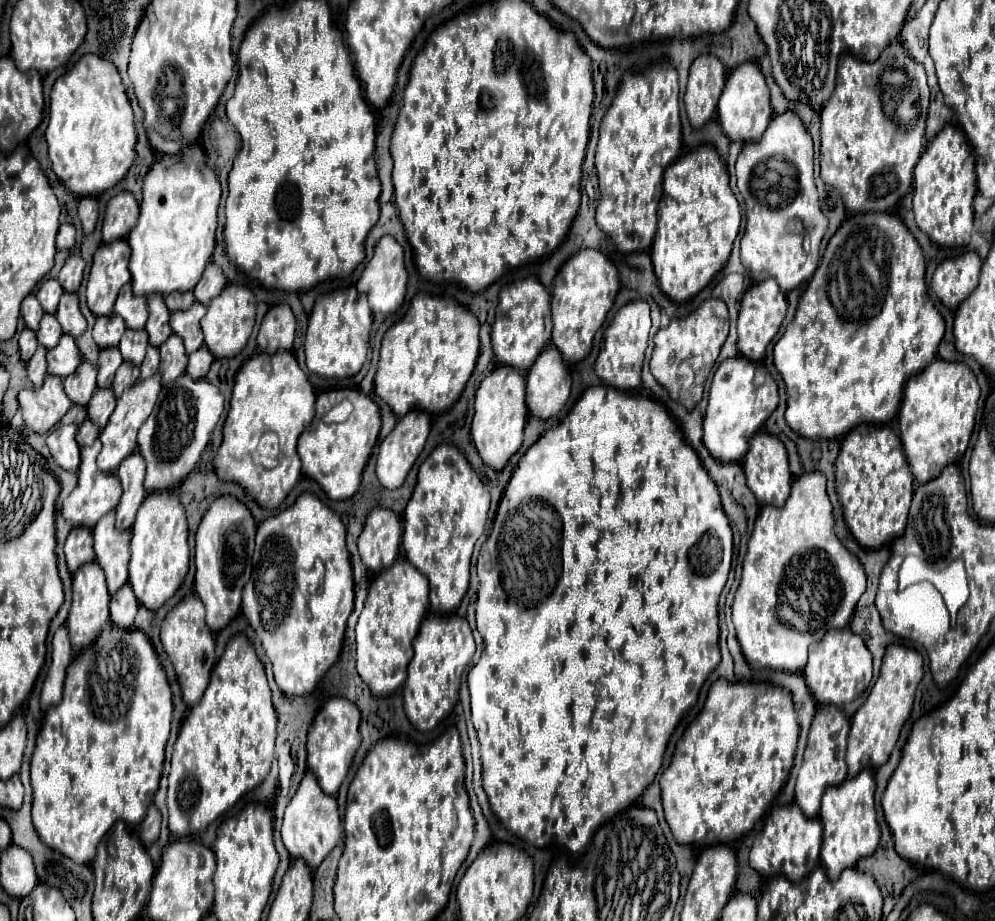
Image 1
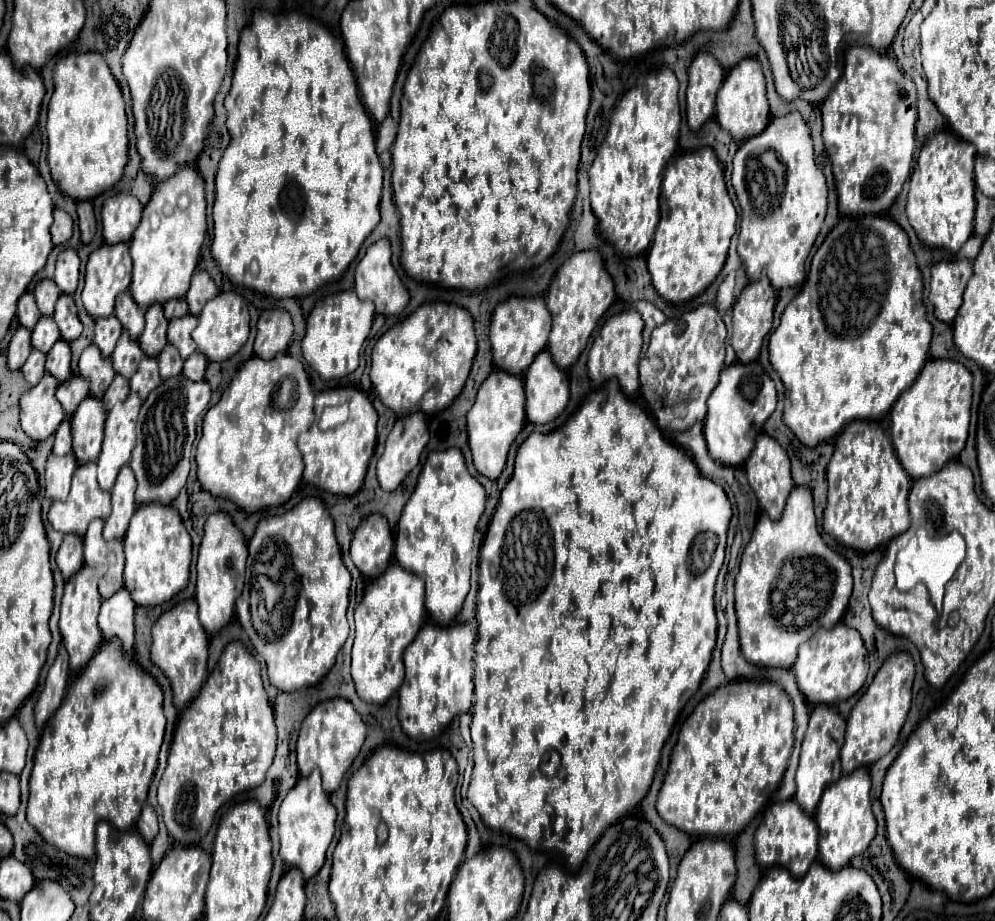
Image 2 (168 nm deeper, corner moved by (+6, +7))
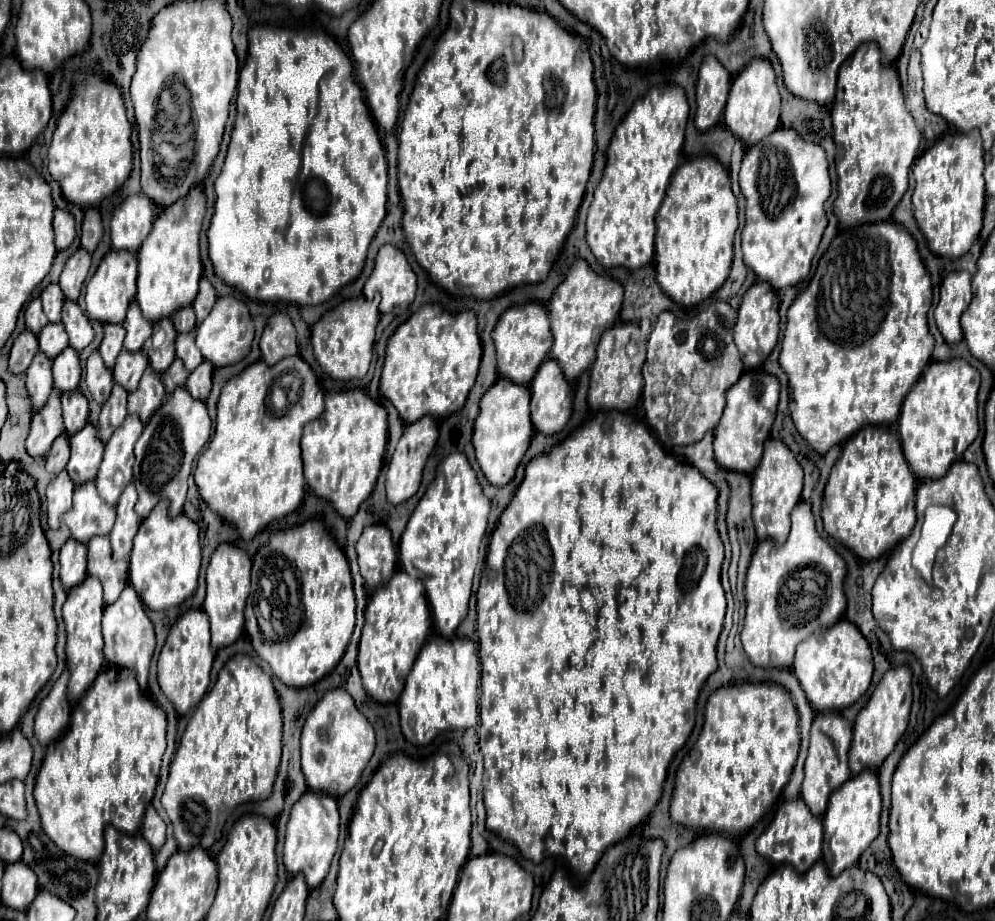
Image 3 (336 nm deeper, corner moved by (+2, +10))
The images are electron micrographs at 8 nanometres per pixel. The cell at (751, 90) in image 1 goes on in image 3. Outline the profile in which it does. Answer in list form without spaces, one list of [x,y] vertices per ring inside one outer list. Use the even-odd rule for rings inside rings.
[[[763,58],[751,60],[733,80],[727,106],[725,106],[725,126],[743,140],[745,146],[753,146],[755,142],[761,142],[767,134],[779,128],[779,110],[781,110],[781,98],[775,84],[775,72],[771,68],[771,62]]]

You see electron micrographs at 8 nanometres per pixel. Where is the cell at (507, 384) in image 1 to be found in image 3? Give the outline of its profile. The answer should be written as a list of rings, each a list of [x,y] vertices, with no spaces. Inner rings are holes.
[[[499,378],[479,402],[479,416],[473,428],[473,448],[485,478],[493,486],[505,486],[515,476],[515,470],[535,432],[529,418],[529,396],[527,386]]]

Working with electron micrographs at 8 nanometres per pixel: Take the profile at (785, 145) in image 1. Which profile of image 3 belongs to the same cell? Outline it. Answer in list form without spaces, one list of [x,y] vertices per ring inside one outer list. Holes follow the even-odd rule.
[[[777,128],[763,142],[749,146],[741,170],[739,186],[745,196],[743,260],[775,290],[807,280],[811,260],[827,228],[825,202],[831,196],[831,180],[825,150],[819,144],[803,142],[793,128]]]

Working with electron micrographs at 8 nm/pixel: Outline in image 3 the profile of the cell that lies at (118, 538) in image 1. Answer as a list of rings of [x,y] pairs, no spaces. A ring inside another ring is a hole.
[[[95,536],[87,544],[89,566],[87,572],[101,580],[105,590],[105,602],[113,604],[121,590],[127,586],[129,564],[125,560],[113,560],[109,536]]]

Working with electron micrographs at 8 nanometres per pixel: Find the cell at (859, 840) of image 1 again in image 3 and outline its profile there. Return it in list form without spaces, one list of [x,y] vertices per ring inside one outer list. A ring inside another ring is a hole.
[[[863,770],[831,792],[827,810],[823,814],[823,860],[831,874],[841,874],[847,866],[857,864],[859,856],[879,834],[879,816],[881,788],[873,770]]]

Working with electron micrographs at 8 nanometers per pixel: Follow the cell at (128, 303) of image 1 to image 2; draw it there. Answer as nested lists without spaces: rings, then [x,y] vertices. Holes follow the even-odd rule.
[[[129,291],[121,293],[115,303],[115,315],[121,321],[123,329],[137,341],[143,327],[145,327],[145,311],[139,309]]]

